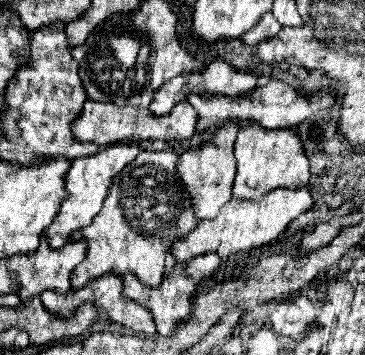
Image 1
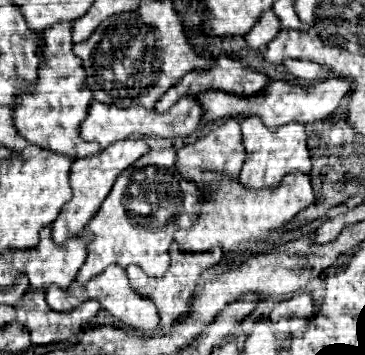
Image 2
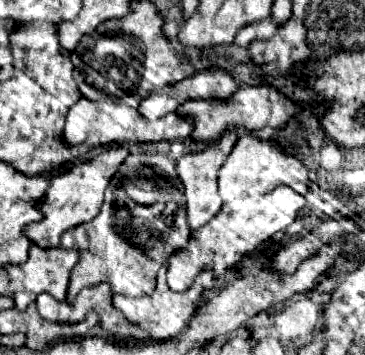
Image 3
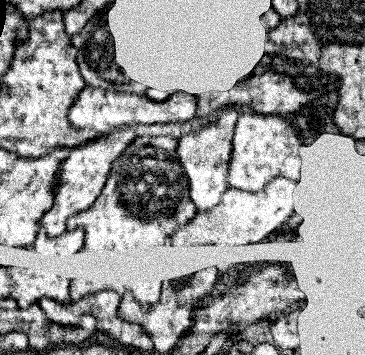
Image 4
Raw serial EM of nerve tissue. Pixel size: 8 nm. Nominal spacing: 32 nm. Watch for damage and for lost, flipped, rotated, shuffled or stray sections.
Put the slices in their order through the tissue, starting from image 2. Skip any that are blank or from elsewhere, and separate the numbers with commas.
2, 1, 4, 3

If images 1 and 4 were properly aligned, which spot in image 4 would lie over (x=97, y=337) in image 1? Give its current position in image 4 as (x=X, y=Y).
(x=97, y=348)

